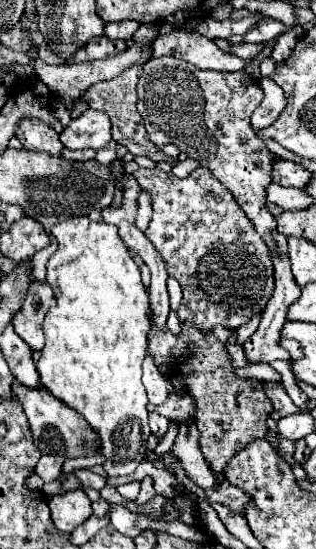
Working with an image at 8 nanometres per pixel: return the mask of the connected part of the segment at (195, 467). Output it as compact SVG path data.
M186 421L180 425L176 443L172 445L172 451L182 461L182 467L188 478L198 486L213 486L216 477L212 475L210 467L206 465L206 459L200 453L198 447L198 431L192 421Z

